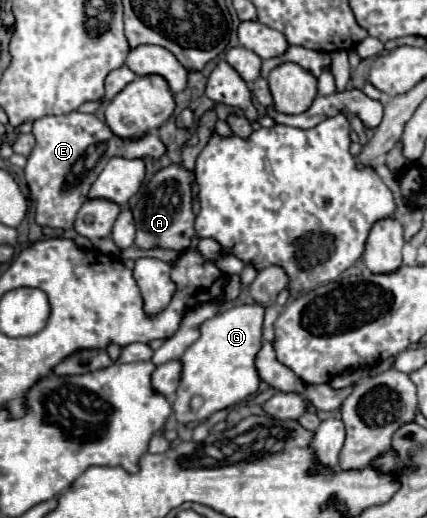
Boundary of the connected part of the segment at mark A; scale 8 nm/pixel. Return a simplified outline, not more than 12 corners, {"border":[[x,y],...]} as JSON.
{"border":[[161,168],[133,208],[143,250],[195,236],[195,174]]}

